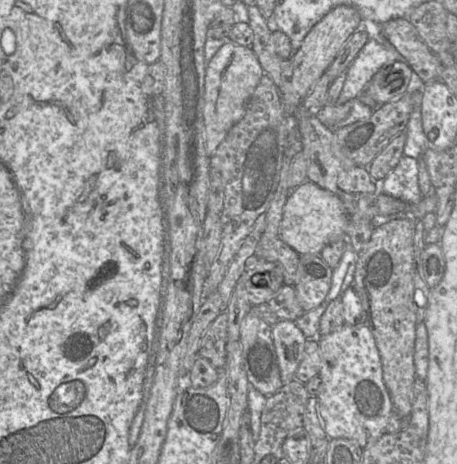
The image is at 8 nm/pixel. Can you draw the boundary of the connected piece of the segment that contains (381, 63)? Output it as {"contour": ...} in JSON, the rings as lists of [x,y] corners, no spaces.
{"contour":[[[369,39],[346,70],[347,76],[337,103],[355,99],[383,67],[405,58],[387,41]]]}

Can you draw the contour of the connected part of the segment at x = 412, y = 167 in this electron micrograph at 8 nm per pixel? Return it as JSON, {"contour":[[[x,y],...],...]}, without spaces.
{"contour":[[[403,155],[387,177],[376,182],[382,192],[407,204],[417,204],[423,198],[418,182],[418,162],[410,156]]]}

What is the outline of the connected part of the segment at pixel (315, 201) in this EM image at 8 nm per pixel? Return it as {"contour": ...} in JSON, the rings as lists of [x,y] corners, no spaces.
{"contour":[[[305,181],[291,191],[283,209],[279,238],[299,255],[320,254],[333,239],[347,238],[348,216],[338,195]]]}

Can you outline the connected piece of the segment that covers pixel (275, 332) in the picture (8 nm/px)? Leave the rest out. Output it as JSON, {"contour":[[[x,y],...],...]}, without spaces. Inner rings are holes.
{"contour":[[[280,319],[272,326],[272,337],[278,358],[283,383],[294,379],[294,375],[304,357],[307,338],[295,321]]]}

